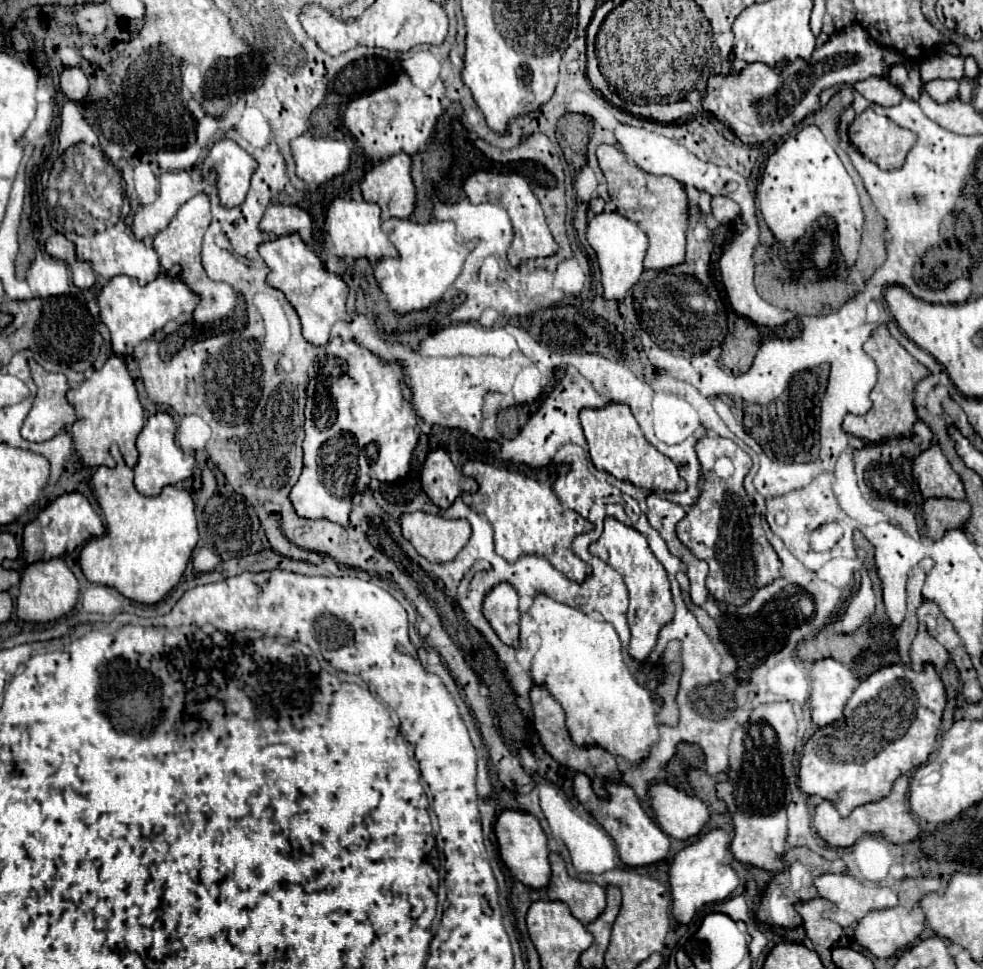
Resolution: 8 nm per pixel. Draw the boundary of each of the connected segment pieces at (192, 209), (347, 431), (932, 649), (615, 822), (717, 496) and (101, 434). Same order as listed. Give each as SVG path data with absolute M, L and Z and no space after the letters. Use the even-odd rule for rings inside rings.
M199 193L195 195L193 199L189 199L179 211L177 215L171 219L171 223L159 231L153 239L153 249L159 253L159 259L161 259L161 267L165 271L169 271L169 267L173 265L179 265L181 271L179 271L179 279L199 297L199 305L195 307L193 315L191 315L191 321L193 325L197 327L205 327L205 325L211 325L215 319L221 319L225 317L237 303L237 295L235 291L227 285L227 283L215 283L211 281L203 267L201 267L201 243L203 243L203 235L205 231L209 229L211 225L211 213L209 213L209 197Z
M341 337L329 339L323 357L317 361L315 377L307 383L303 473L289 493L299 517L329 519L349 527L349 511L355 495L363 493L373 479L393 483L407 475L419 439L415 431L419 419L403 395L403 383L405 369L401 363L383 361L355 341L341 341Z
M919 631L911 645L911 669L921 671L925 663L931 663L937 671L941 671L949 661L949 653L943 645L939 645L927 631Z
M579 773L575 777L575 795L579 797L579 801L583 803L583 807L597 819L597 823L603 825L603 829L613 837L619 857L625 865L629 867L643 867L643 865L651 865L657 863L661 859L667 857L669 853L669 837L659 829L659 825L647 817L647 813L643 811L639 799L635 797L631 787L623 787L609 783L607 791L609 791L609 799L599 799L593 789L591 789L591 781L587 775Z
M703 437L695 445L695 451L705 477L705 491L699 495L685 519L677 523L677 537L695 557L709 563L707 589L711 597L731 605L743 605L759 587L777 579L781 571L781 561L767 541L761 517L755 513L755 505L743 486L752 459L733 441L723 437Z
M117 355L109 357L99 371L93 371L89 379L85 379L81 385L73 387L67 393L67 401L77 411L77 421L71 427L71 437L73 437L73 447L77 451L79 469L99 467L99 465L113 467L115 461L109 455L109 447L113 443L119 445L119 451L127 467L135 467L137 463L135 439L141 433L145 419L143 419L143 407L139 403L135 383L121 357Z

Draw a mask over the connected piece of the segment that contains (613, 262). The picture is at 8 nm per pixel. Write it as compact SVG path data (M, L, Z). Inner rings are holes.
M617 211L613 213L599 213L589 221L587 227L587 241L597 253L597 261L601 267L601 285L603 285L603 299L607 301L623 301L627 291L637 283L639 275L643 273L643 257L647 251L647 237L639 229L635 221L621 217Z

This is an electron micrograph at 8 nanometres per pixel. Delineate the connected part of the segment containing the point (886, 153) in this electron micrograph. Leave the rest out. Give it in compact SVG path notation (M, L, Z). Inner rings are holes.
M865 109L849 127L851 143L881 169L897 169L905 163L917 135L899 127L885 115Z

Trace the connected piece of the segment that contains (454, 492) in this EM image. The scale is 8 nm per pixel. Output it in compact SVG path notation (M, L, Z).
M437 449L431 451L421 469L421 485L427 497L441 509L449 509L453 501L459 497L459 481L461 473L451 463L447 451Z

